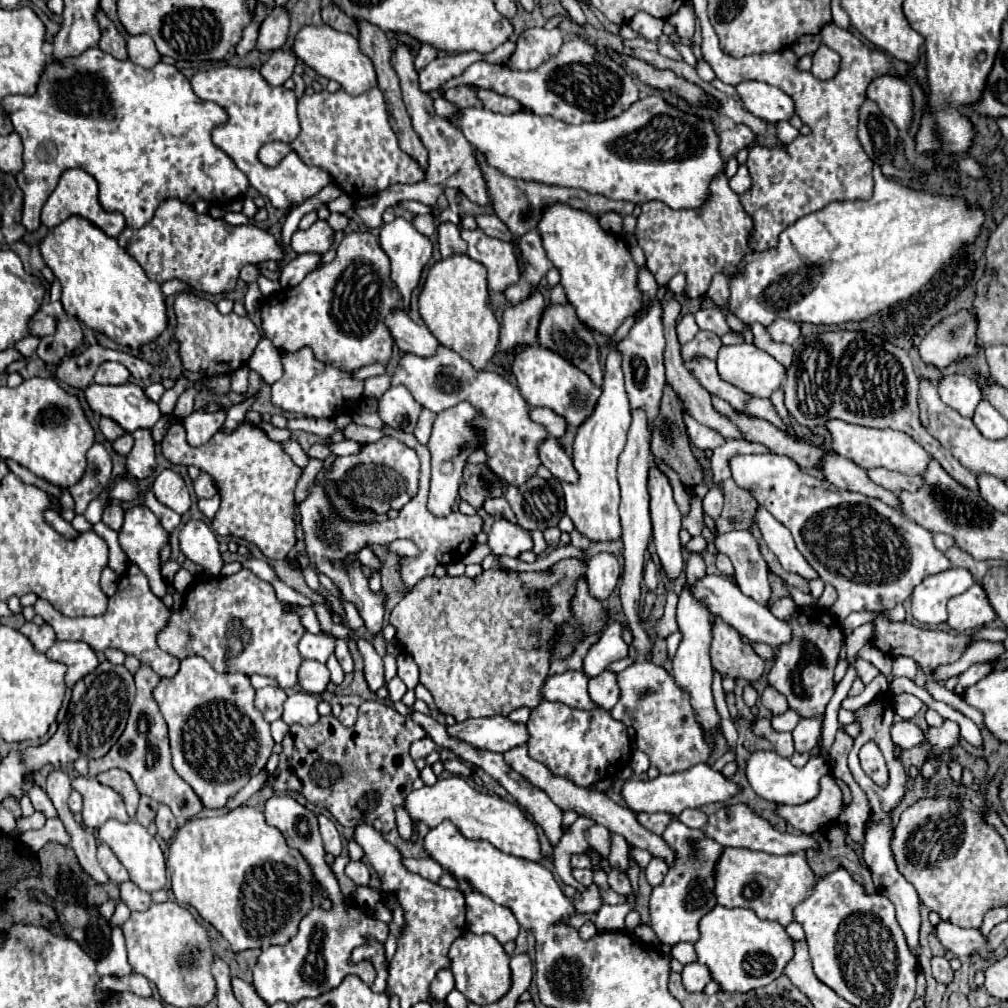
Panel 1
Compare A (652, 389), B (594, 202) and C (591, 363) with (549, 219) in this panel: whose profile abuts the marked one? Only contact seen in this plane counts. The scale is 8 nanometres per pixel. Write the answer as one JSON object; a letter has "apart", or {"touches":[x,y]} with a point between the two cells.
{"A":{"touches":[640,290]},"B":{"touches":[566,203]},"C":{"touches":[576,314]}}

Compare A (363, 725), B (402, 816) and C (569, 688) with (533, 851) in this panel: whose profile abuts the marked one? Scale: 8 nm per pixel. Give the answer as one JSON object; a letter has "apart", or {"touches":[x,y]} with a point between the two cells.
{"A":{"touches":[406,797]},"B":{"touches":[408,813]},"C":"apart"}

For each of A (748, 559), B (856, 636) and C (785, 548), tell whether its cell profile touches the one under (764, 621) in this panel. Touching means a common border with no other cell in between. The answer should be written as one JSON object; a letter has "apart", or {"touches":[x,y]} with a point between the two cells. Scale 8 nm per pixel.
{"A":{"touches":[748,595]},"B":"apart","C":"apart"}

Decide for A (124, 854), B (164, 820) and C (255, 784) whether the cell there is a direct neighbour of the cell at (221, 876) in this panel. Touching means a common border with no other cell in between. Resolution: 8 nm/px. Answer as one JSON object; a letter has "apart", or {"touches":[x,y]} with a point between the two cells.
{"A":{"touches":[165,867]},"B":{"touches":[174,833]},"C":{"touches":[234,808]}}

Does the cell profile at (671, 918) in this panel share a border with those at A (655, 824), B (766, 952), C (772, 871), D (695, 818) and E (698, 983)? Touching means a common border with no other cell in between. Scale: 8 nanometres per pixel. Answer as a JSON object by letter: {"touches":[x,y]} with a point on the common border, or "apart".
{"A":{"touches":[667,825]},"B":{"touches":[700,920]},"C":{"touches":[714,877]},"D":{"touches":[688,825]},"E":"apart"}

